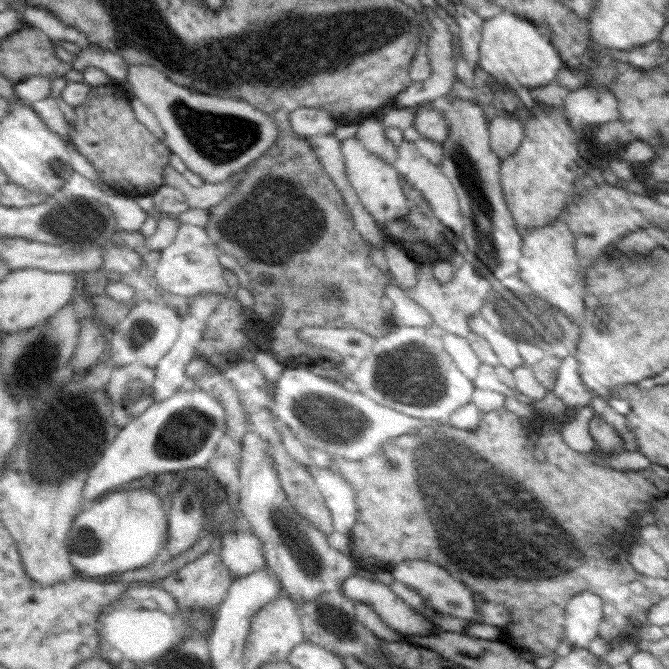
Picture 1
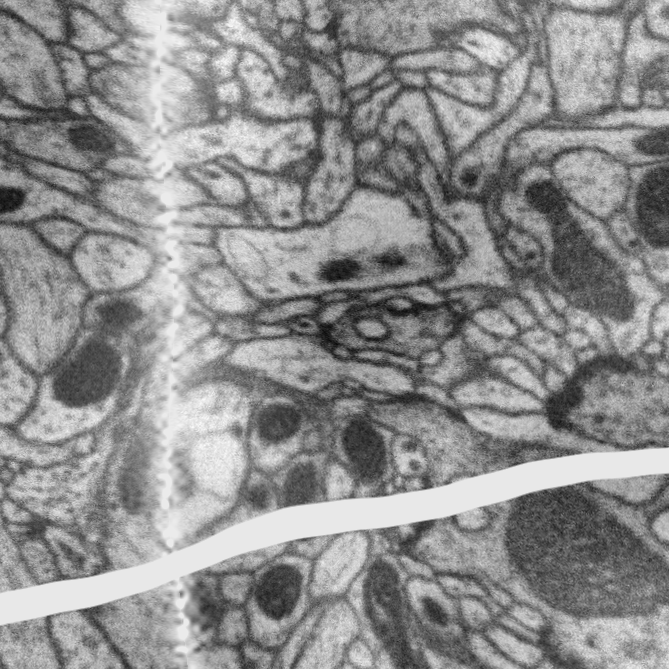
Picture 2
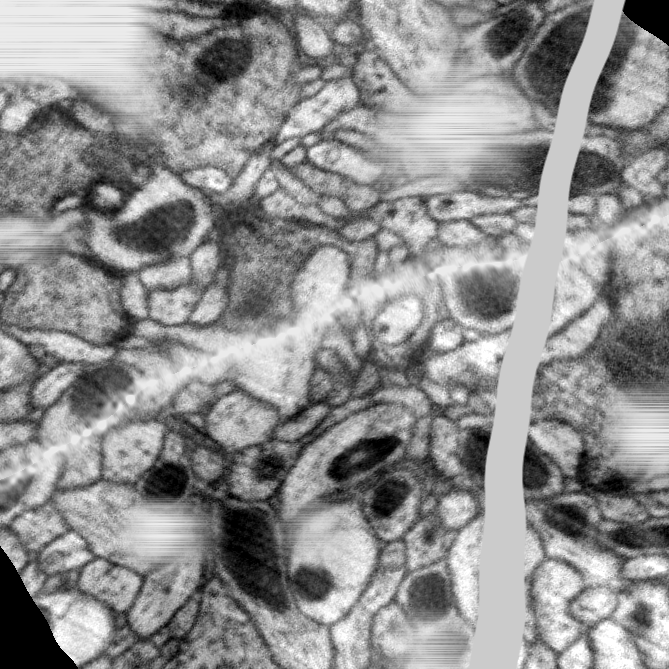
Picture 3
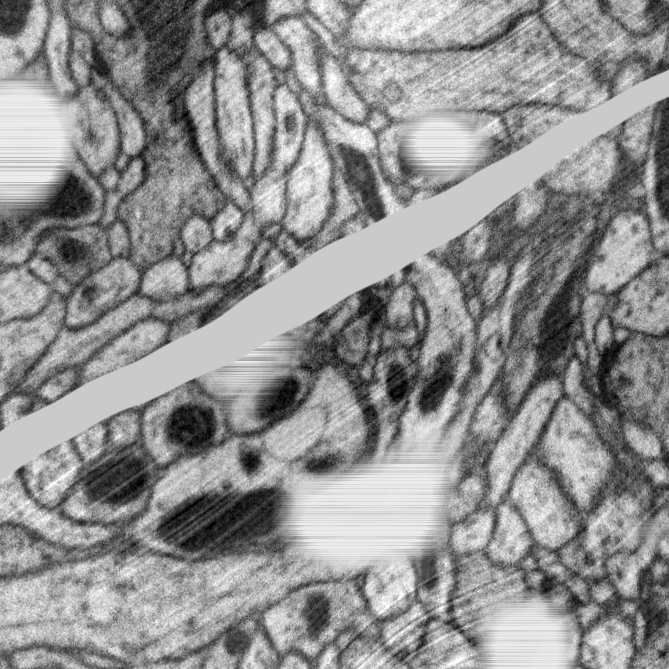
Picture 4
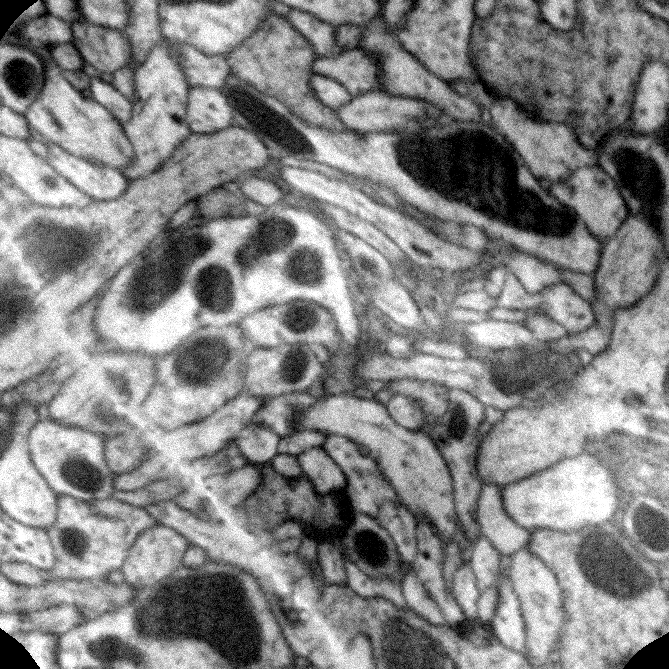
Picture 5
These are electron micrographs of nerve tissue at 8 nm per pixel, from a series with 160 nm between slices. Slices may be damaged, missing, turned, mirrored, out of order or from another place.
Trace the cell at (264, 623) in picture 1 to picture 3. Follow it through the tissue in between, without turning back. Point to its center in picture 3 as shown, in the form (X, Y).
(556, 586)

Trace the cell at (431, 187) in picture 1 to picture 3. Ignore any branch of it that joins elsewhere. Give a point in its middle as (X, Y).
(334, 155)

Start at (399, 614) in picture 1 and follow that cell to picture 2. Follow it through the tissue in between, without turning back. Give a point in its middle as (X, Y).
(527, 654)

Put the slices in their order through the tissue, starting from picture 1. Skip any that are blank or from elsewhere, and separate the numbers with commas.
1, 3, 2, 4, 5

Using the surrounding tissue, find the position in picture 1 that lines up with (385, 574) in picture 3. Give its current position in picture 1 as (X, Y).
(169, 567)

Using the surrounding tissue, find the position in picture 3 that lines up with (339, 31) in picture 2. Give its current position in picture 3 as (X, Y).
(191, 153)

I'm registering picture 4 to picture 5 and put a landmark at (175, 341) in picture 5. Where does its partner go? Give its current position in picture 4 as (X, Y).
(203, 457)

